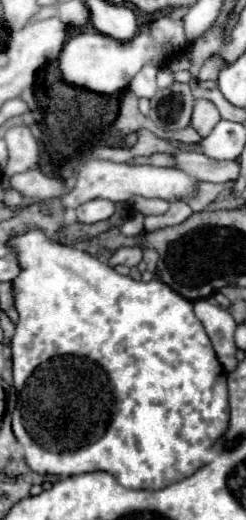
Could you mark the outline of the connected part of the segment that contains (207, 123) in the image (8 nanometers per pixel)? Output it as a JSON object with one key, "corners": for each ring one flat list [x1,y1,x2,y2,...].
{"corners":[[209,100,195,102,193,116,191,116,191,128,195,128,201,138,207,138,219,120,221,120,221,116,213,102,209,102]]}

